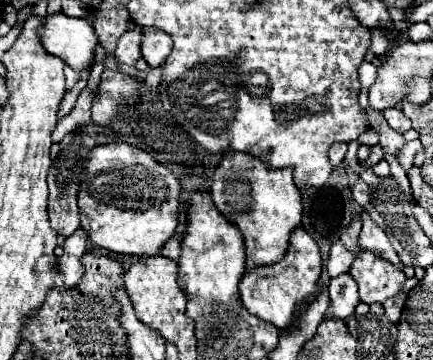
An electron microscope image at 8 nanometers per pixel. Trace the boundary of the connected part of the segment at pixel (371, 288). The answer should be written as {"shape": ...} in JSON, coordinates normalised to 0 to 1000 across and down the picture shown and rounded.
{"shape":[[[829,700],[806,761],[829,789],[829,828],[843,844],[889,839],[894,828],[917,822],[940,778],[908,733],[875,722],[857,700]]]}

